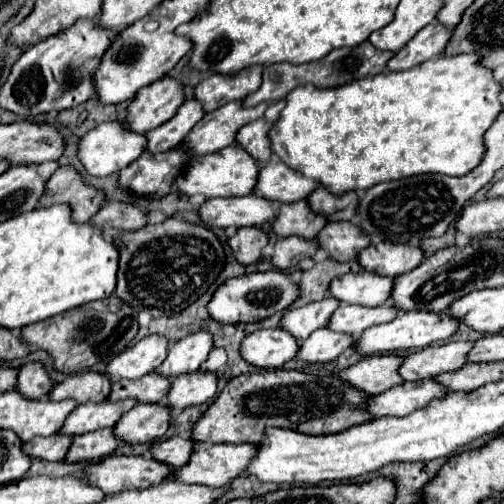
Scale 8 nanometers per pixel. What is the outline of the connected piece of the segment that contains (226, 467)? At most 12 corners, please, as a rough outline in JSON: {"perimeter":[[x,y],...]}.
{"perimeter":[[197,444],[185,484],[225,486],[247,476],[255,444]]}

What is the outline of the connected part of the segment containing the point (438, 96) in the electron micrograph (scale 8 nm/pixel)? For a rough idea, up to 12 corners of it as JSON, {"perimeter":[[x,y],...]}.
{"perimeter":[[475,54],[287,94],[271,152],[333,196],[463,176],[503,108]]}

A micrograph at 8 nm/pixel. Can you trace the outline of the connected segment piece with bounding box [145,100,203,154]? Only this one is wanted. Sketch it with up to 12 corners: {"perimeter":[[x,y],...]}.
{"perimeter":[[187,100],[177,114],[147,132],[145,152],[167,152],[203,118]]}

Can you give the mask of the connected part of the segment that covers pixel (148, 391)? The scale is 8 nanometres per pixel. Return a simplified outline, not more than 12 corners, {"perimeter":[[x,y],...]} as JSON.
{"perimeter":[[151,372],[139,380],[113,382],[107,400],[165,400],[169,380]]}

